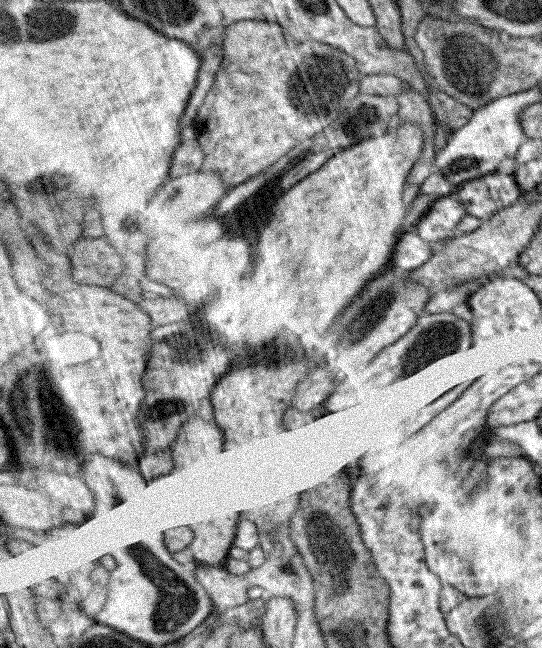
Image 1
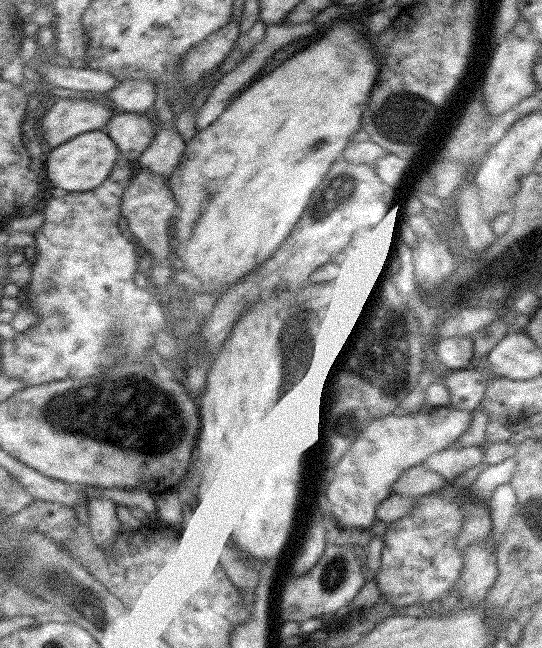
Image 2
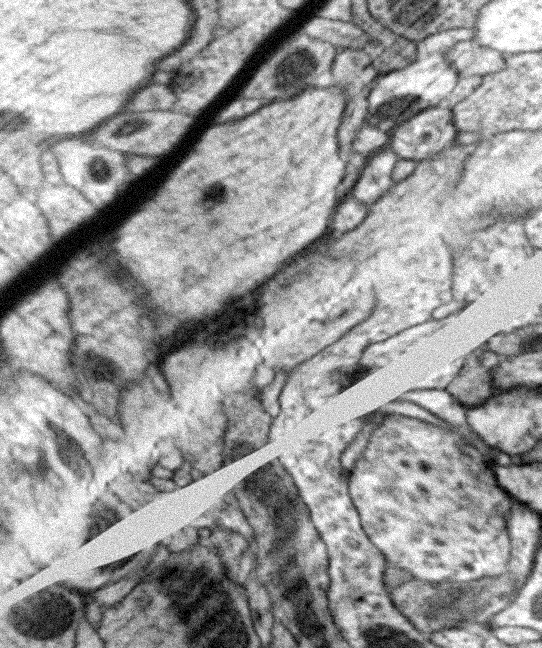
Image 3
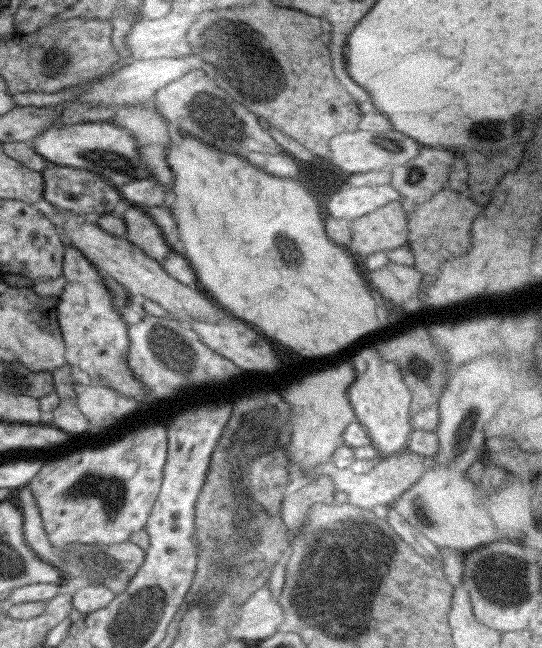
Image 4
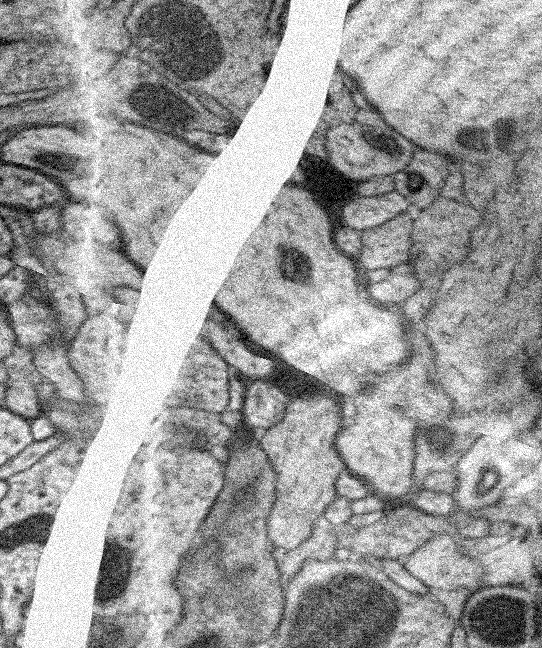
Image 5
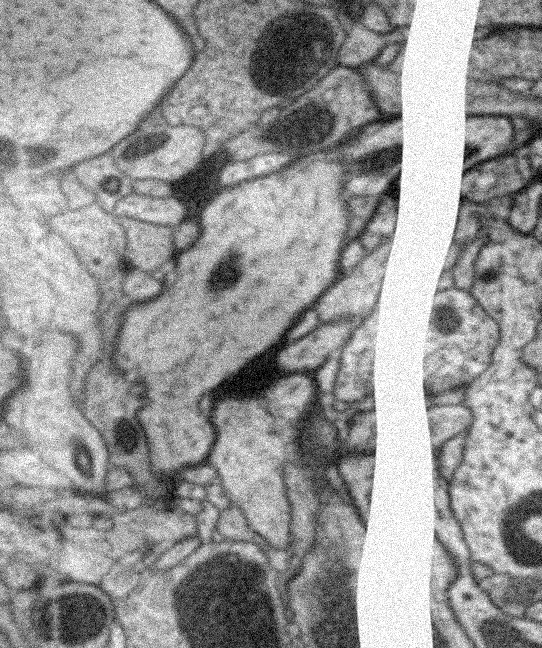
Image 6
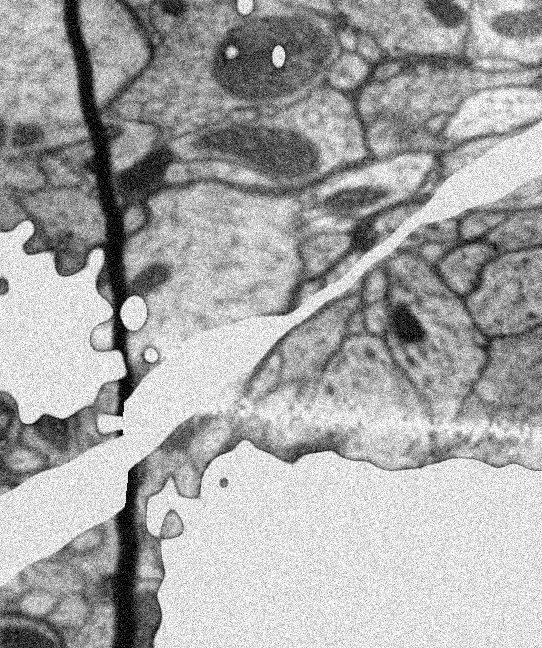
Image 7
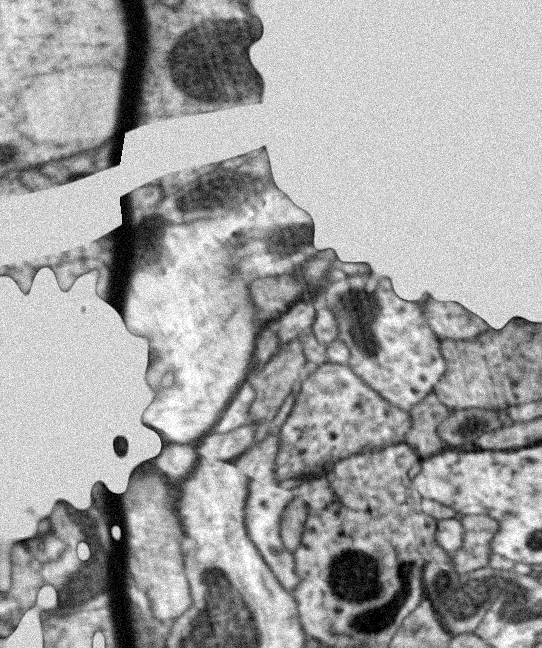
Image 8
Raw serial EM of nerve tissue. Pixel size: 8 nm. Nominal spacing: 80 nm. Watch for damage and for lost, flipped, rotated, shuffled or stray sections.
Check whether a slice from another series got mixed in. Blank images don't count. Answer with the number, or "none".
2

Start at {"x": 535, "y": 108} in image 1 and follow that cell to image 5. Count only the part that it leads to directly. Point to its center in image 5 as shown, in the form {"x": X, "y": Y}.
{"x": 67, "y": 107}

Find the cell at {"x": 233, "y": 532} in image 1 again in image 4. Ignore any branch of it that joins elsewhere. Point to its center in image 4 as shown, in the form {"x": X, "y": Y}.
{"x": 381, "y": 402}

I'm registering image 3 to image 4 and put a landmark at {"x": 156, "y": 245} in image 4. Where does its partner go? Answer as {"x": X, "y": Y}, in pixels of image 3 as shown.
{"x": 360, "y": 195}

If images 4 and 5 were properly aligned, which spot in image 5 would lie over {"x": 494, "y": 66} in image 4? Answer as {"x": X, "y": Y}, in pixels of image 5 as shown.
{"x": 478, "y": 76}

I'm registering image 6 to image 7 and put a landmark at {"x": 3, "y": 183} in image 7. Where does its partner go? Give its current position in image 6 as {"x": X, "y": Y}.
{"x": 27, "y": 208}

